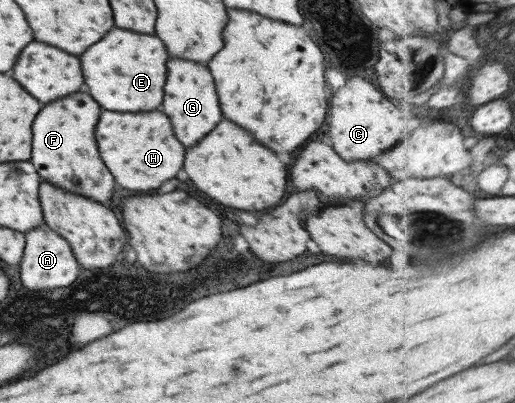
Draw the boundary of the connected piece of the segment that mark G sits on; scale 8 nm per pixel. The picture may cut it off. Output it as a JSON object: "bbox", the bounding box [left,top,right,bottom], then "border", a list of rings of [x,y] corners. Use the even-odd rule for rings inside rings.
{"bbox":[162,58,223,148],"border":[[[168,58],[162,112],[168,116],[172,132],[184,148],[192,148],[200,138],[204,138],[223,119],[218,100],[216,100],[214,84],[212,84],[212,78],[206,66]]]}

